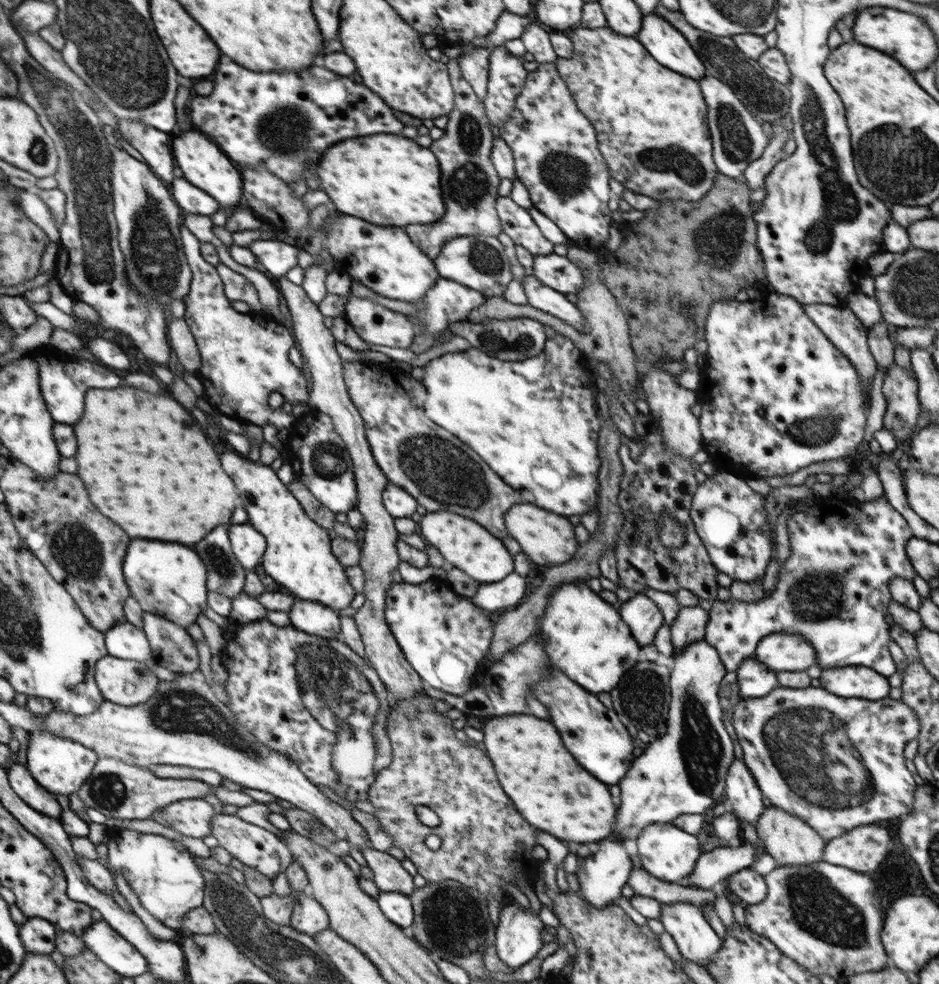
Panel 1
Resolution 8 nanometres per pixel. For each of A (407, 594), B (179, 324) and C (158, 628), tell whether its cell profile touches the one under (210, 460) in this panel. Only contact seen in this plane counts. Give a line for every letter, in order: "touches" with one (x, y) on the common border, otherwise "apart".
A: apart
B: apart
C: apart

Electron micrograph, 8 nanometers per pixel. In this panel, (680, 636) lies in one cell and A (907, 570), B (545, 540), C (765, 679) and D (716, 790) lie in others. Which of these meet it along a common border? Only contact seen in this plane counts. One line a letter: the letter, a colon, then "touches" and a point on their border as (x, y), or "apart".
A: touches (706, 624)
B: apart
C: apart
D: touches (687, 644)

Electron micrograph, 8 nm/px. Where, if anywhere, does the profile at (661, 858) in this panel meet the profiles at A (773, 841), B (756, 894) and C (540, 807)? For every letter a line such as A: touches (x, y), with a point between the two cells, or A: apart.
A: apart
B: apart
C: apart

